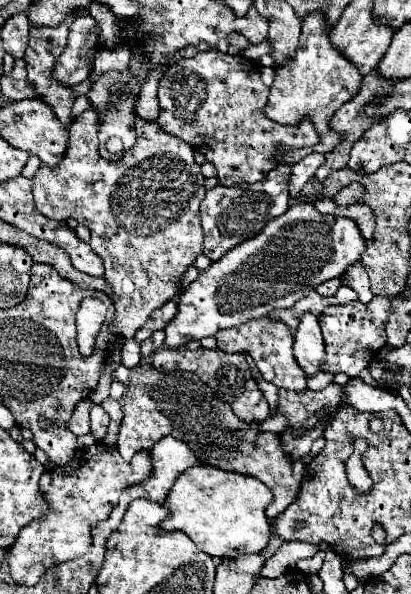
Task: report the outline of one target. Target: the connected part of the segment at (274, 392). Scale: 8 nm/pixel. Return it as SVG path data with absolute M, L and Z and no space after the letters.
M254 369L254 377L258 379L260 387L262 387L262 393L266 395L266 401L270 405L270 417L276 415L276 407L278 407L278 389L272 385L272 383L266 383L260 375L258 375L258 369Z

